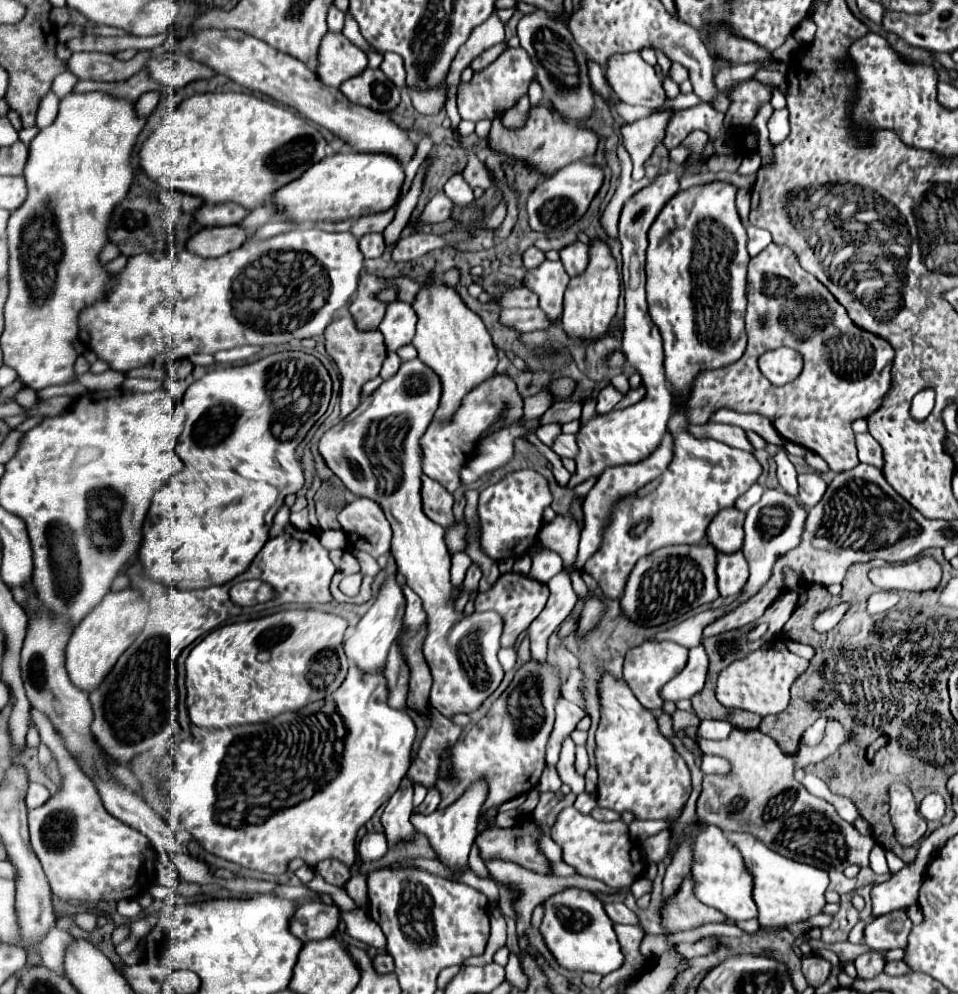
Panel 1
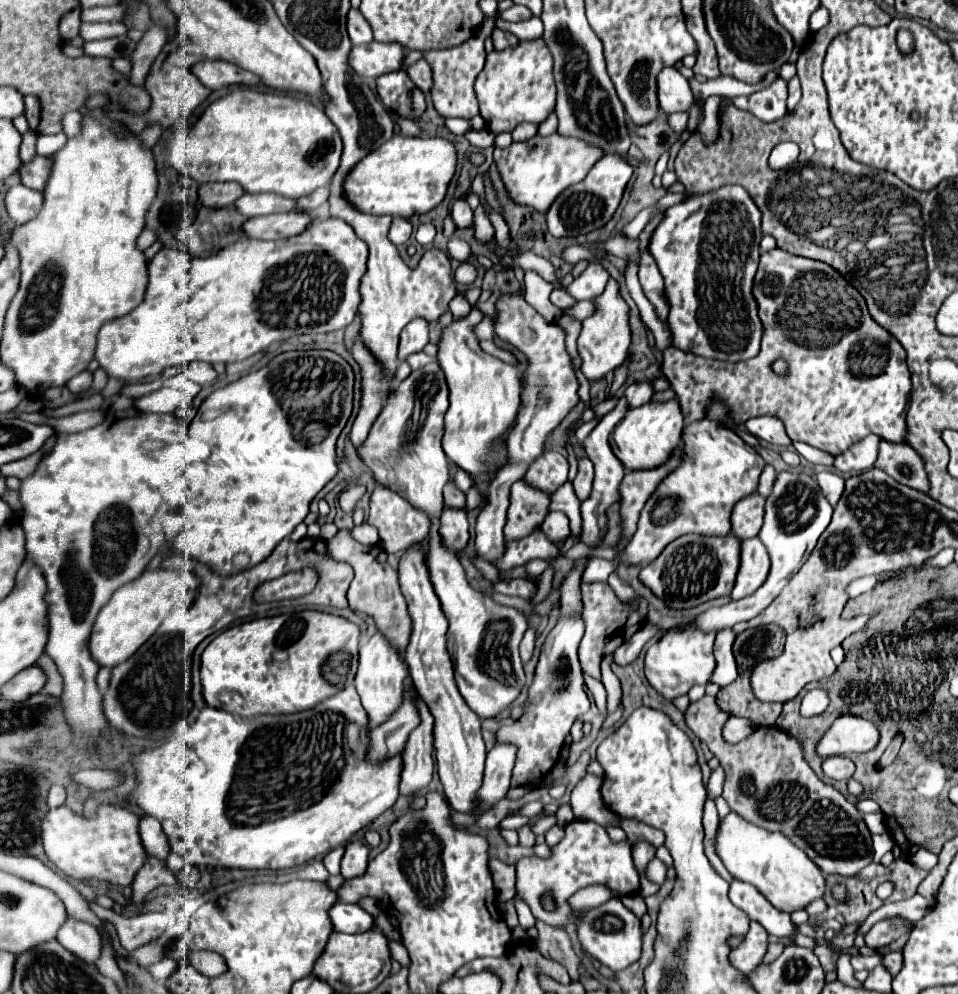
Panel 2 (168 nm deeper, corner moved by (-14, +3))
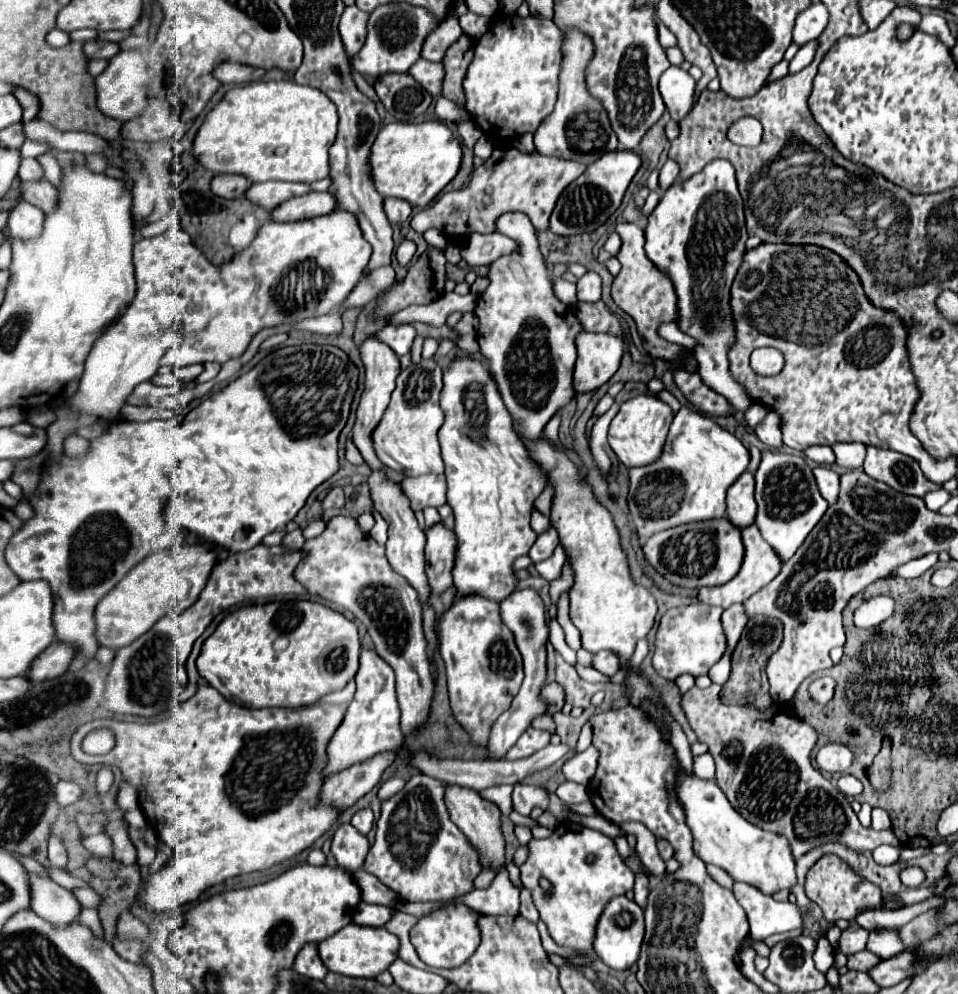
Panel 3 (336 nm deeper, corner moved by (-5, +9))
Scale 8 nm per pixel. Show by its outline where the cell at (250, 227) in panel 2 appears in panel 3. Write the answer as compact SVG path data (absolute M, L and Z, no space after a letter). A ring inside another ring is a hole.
M308 192L304 196L290 198L276 210L272 210L276 222L296 222L296 220L306 220L306 218L316 218L324 216L336 210L336 200L332 192Z

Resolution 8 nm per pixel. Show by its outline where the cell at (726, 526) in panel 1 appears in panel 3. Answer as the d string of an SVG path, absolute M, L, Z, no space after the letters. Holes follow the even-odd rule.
M746 470L728 490L728 520L738 526L746 528L754 524L756 518L756 500L754 500L754 474Z

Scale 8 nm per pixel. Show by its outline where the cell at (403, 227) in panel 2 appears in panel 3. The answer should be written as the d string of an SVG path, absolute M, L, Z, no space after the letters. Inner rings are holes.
M384 198L384 210L390 222L394 224L404 224L412 216L412 206L406 200L400 198Z

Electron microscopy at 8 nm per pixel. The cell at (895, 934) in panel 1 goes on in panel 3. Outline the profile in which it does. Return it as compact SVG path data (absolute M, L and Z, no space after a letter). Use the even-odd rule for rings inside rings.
M850 922L846 930L842 930L840 938L838 938L838 946L836 952L838 954L856 954L860 950L864 950L864 942L868 940L868 932L864 928L860 928L856 922Z

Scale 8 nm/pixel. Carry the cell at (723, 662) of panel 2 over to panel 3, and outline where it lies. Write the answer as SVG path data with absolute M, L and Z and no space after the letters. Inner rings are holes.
M734 604L734 606L724 610L722 624L724 624L726 636L728 636L728 648L736 646L746 622L748 622L748 616L746 616L746 610L744 610L744 604Z

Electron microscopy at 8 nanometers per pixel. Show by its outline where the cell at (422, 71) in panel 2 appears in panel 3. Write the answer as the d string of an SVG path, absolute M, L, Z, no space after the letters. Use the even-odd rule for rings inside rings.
M418 60L418 64L414 64L410 68L410 74L434 96L438 98L442 92L442 80L444 80L444 64L436 64L436 62L428 62L428 60Z

